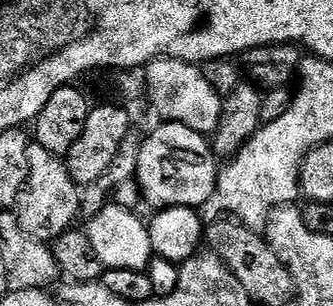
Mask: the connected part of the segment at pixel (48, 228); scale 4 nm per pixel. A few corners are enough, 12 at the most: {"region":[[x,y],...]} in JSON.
{"region":[[35,141],[16,214],[50,243],[71,230],[81,192],[67,164]]}

